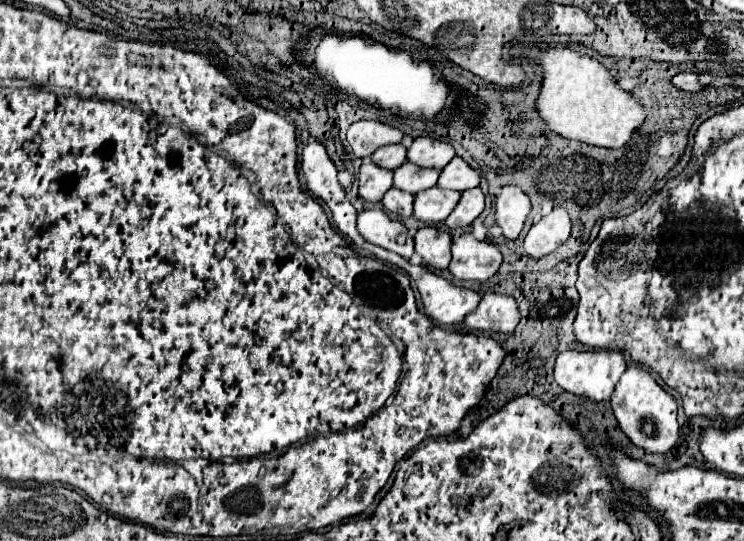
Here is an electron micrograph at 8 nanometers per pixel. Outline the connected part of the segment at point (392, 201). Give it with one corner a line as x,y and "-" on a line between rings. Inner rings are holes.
391,188
387,190
387,194
383,196
381,204
387,212
393,212
401,218
409,218
413,214
413,194
409,192
403,192
403,190
397,190
397,188

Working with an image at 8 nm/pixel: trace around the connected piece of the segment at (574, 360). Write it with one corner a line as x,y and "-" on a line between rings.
567,350
557,356
555,362
555,382
565,388
567,392
587,396
591,400
603,402
609,400
613,394
613,388
621,374
625,372
627,364
621,352
617,350
587,350
587,352
577,352
577,350

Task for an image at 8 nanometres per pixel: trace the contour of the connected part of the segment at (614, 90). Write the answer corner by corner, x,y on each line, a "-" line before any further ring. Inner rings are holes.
525,48
525,54
543,66
545,78
537,112
555,134
593,146
621,148
629,142
631,134
643,126
647,118
643,106
629,92
619,88
615,76
597,58
569,48

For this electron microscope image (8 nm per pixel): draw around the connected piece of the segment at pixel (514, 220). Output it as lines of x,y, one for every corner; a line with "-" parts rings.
503,186
495,200
495,218
507,240
517,240
529,212
529,196
519,186

